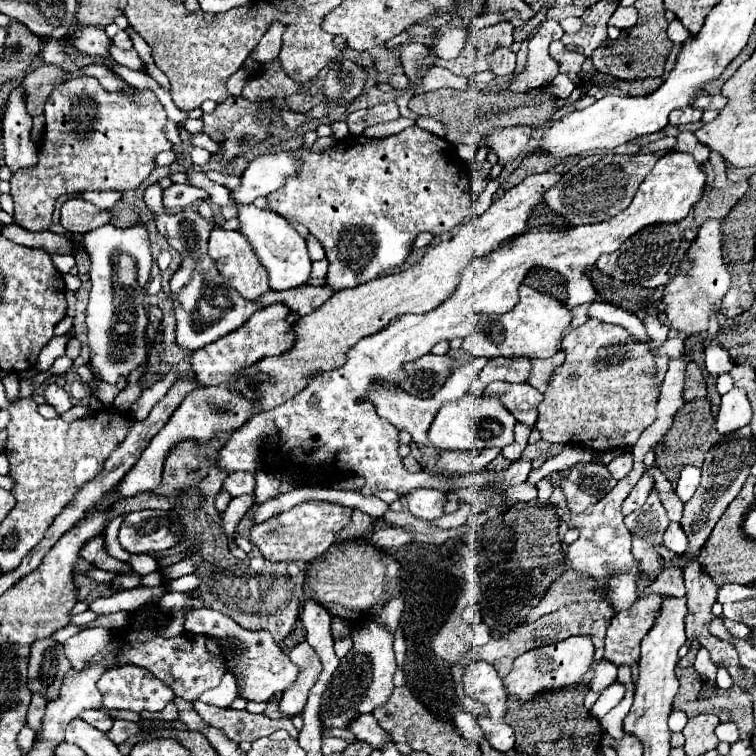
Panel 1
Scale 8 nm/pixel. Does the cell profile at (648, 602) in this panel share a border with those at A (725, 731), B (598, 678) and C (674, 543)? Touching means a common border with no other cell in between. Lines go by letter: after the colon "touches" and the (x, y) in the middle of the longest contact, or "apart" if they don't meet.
A: apart
B: touches (610, 661)
C: apart

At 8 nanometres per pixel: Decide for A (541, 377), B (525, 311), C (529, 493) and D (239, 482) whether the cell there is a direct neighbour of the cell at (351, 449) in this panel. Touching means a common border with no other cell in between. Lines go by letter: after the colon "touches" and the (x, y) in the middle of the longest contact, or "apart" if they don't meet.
A: apart
B: touches (495, 313)
C: touches (514, 484)
D: touches (240, 471)

